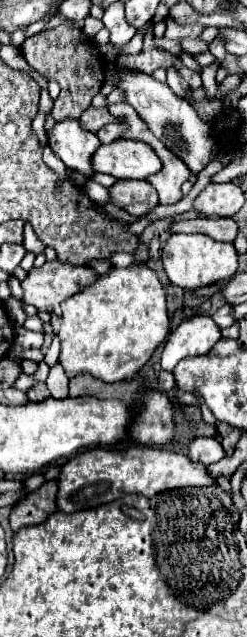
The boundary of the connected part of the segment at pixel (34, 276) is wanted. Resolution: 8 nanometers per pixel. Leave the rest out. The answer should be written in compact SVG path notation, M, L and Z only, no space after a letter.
M45 261L41 269L33 267L25 281L21 281L23 287L23 303L35 305L39 311L57 311L59 303L73 293L81 291L85 285L93 283L97 275L89 267L77 267L71 263Z

